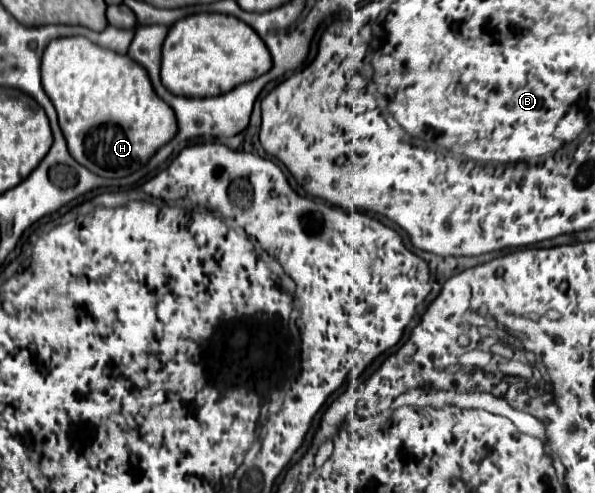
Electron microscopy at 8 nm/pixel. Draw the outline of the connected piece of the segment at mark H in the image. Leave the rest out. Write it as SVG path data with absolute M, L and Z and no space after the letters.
M61 37L47 45L41 63L41 83L57 109L69 153L73 153L75 161L99 177L119 179L139 171L157 153L157 149L177 135L175 113L165 101L157 97L145 69L131 57L103 49L85 37Z

